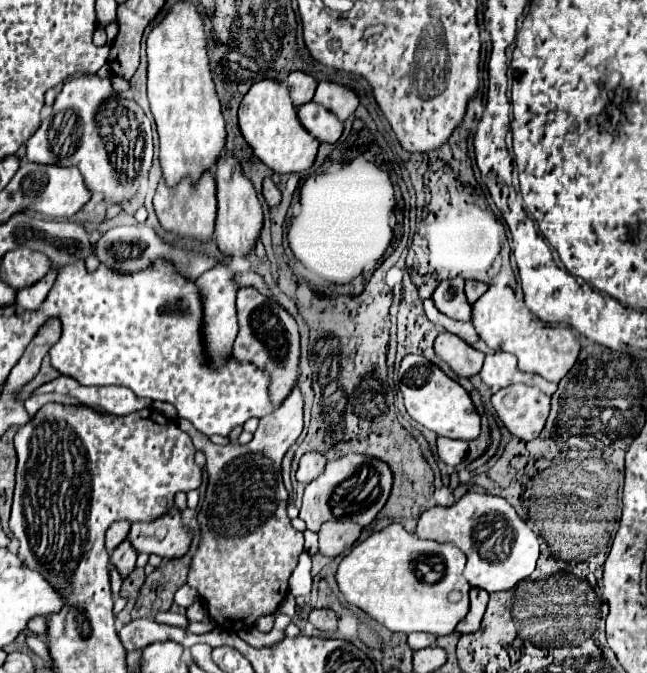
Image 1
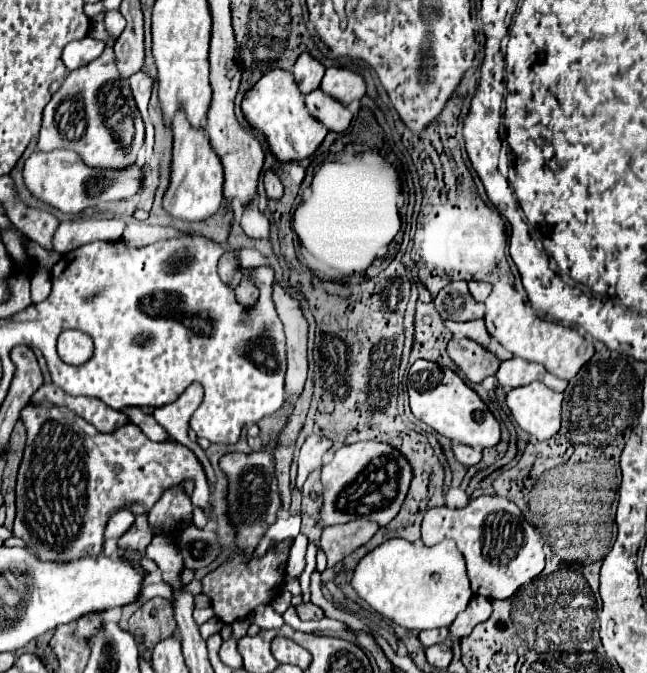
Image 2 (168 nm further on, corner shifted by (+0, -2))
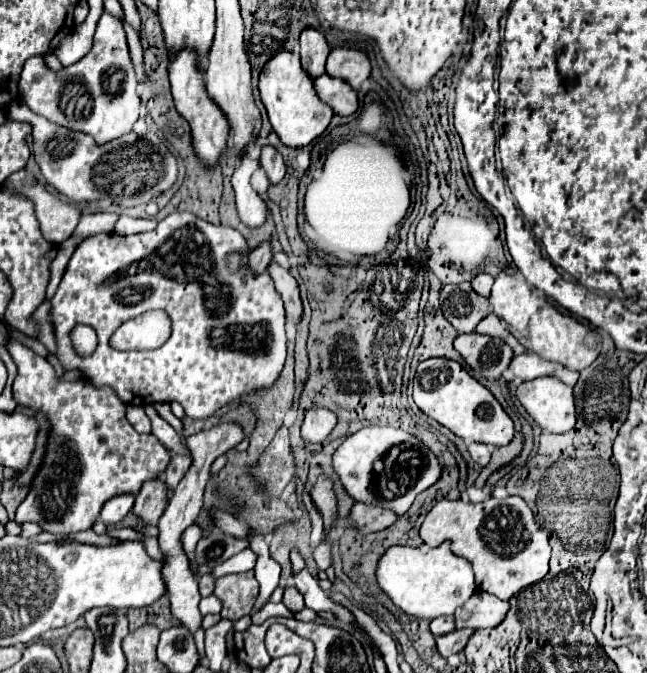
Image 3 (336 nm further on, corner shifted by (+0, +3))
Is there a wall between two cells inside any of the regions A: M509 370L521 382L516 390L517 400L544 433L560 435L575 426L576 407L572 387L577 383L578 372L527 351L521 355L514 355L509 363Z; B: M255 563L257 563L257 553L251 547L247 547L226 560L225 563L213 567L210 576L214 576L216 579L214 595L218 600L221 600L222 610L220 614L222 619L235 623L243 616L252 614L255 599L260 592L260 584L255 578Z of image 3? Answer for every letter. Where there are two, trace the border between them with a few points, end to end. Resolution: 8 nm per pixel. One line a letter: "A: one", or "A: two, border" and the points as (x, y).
A: two, border (521, 382), (540, 375), (552, 375), (571, 387)
B: two, border (253, 570), (231, 572), (221, 575), (216, 579)

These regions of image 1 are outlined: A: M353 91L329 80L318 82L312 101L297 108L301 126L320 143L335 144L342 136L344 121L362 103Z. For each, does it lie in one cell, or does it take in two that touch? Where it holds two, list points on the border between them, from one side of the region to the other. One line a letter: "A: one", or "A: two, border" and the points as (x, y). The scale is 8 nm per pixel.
A: two, border (312, 101), (323, 105), (343, 122)

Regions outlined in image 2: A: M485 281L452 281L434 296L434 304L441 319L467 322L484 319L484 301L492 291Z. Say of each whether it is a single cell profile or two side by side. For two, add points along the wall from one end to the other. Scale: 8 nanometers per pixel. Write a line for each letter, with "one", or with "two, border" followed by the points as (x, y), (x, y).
A: two, border (468, 281), (467, 287), (470, 294), (476, 300), (483, 302)

